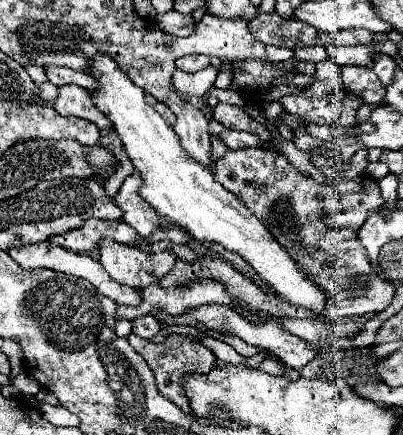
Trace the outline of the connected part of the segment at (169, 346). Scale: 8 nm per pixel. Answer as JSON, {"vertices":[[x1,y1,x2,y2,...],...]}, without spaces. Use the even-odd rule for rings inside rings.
{"vertices":[[131,333,128,341,146,359,146,363,154,371,158,391,164,393,164,397,168,397,172,403,176,403,184,413,196,417,196,413,192,411,192,407,188,403,188,397,186,395,178,395,180,393,180,383,182,383,184,375,208,373,210,369,214,369,216,367,216,355,210,349,202,347,200,343,196,343,196,341,188,339,188,337,180,337,180,335,168,335,168,339,164,343,149,345,149,340,142,339,134,333]]}

